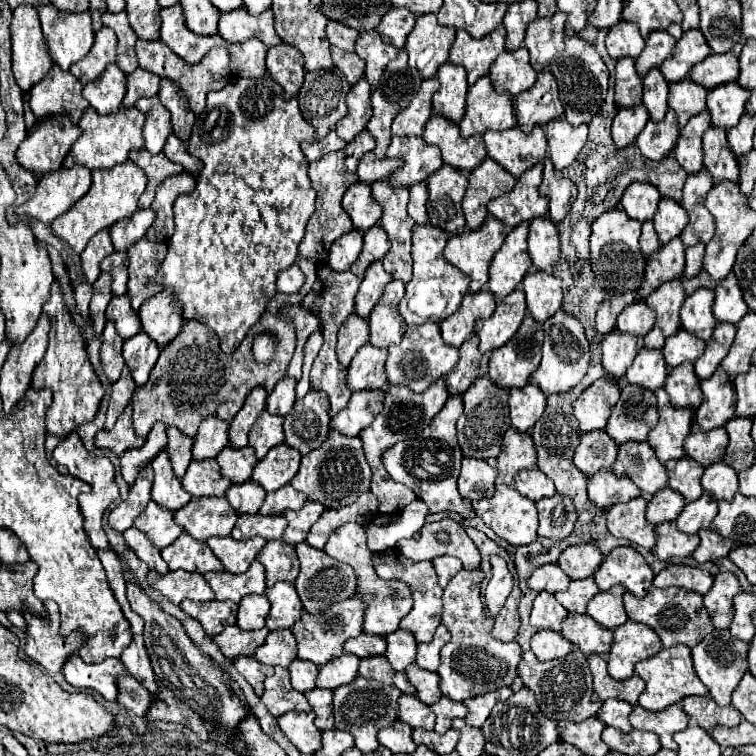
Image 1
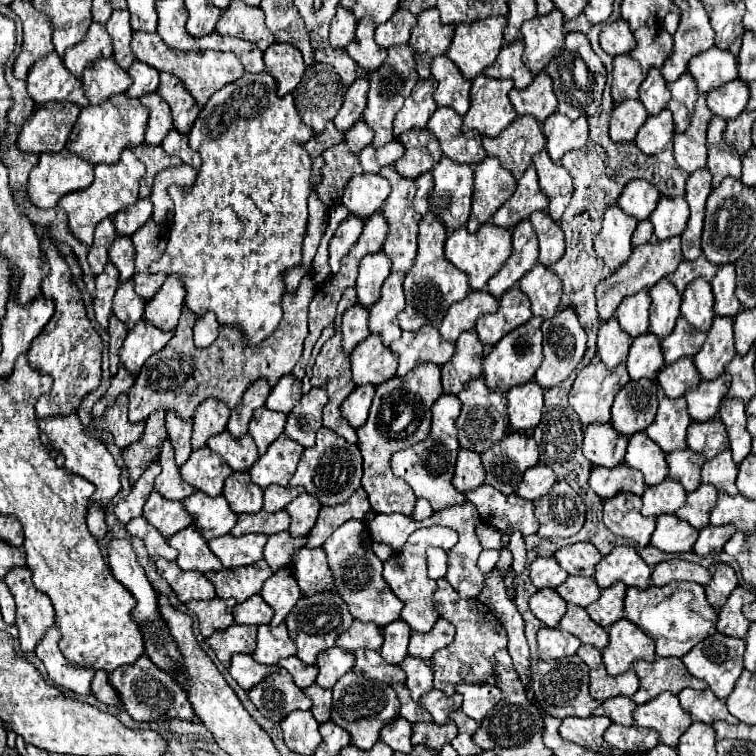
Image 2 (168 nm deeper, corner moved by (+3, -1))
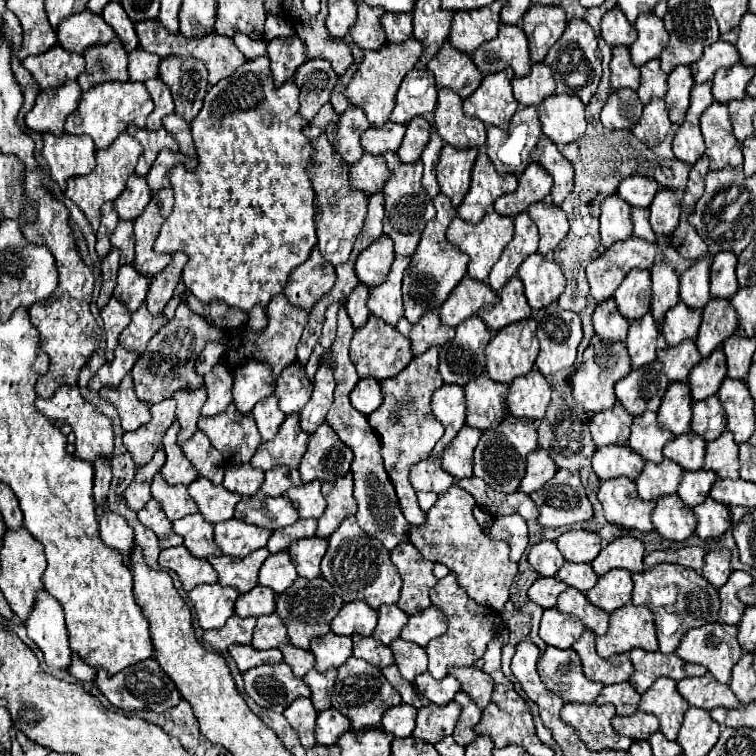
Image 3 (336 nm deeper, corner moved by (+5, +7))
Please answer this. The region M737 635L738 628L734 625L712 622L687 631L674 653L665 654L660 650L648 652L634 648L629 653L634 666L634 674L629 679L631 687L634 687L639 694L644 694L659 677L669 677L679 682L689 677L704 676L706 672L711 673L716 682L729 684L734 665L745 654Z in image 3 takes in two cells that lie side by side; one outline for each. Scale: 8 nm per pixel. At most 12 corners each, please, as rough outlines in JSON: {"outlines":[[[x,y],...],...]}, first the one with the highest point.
{"outlines":[[[706,623],[684,635],[676,655],[729,684],[744,655],[734,625]],[[634,648],[631,687],[644,694],[659,677],[701,677],[704,666],[676,652]]]}

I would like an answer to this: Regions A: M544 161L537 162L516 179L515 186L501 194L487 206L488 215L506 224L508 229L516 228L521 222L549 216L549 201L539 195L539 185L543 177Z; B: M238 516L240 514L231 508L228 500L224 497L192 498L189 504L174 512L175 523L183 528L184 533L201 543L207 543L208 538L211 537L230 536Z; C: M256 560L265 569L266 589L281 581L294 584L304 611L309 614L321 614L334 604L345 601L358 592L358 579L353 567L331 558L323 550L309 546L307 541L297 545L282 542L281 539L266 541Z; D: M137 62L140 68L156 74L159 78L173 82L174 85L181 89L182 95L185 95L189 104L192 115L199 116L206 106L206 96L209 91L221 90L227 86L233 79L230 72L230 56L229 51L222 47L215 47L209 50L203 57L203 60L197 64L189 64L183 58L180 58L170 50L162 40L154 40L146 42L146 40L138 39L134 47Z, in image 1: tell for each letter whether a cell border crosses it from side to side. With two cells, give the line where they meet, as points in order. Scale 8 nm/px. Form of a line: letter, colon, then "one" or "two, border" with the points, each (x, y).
A: one
B: one
C: two, border (296, 545), (295, 552), (299, 563), (299, 570), (294, 583)
D: one

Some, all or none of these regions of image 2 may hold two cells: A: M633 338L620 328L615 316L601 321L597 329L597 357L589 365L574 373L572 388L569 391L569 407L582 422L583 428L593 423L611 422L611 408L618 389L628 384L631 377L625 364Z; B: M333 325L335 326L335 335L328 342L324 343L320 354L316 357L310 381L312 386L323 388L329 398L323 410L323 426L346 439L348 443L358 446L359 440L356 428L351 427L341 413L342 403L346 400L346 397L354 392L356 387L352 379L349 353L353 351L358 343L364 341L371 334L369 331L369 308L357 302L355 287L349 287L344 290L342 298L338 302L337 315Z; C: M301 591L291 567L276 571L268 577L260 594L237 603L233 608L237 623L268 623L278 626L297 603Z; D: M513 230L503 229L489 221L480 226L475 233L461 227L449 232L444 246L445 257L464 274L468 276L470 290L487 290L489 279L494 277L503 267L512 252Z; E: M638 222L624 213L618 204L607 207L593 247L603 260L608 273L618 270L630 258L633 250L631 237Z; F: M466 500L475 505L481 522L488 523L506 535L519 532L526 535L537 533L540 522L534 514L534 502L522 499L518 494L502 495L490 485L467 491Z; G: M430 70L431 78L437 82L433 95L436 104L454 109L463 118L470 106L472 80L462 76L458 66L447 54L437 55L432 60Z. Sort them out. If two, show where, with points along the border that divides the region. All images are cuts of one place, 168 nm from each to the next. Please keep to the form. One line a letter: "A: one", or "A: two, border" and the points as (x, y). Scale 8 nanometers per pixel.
A: two, border (597, 356), (610, 369), (620, 363), (624, 364)
B: two, border (357, 302), (343, 313), (340, 321), (341, 347), (348, 353)
C: two, border (258, 594), (274, 611), (269, 622)
D: one
E: one
F: one
G: one

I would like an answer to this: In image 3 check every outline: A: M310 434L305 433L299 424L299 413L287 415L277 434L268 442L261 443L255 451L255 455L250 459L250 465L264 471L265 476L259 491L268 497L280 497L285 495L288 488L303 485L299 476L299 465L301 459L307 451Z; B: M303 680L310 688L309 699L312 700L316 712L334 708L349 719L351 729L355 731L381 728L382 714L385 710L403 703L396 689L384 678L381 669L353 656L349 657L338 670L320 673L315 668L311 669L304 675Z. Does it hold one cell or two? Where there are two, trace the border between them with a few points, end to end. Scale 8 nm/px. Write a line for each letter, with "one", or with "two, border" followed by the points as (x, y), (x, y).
A: two, border (296, 470), (280, 465), (265, 472)
B: two, border (337, 670), (334, 683), (329, 690), (331, 707)

